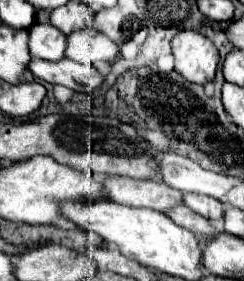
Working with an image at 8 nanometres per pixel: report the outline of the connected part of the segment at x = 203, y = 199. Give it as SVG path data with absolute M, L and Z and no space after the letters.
M183 194L183 202L197 214L209 218L209 220L221 220L225 212L225 204L203 194Z

